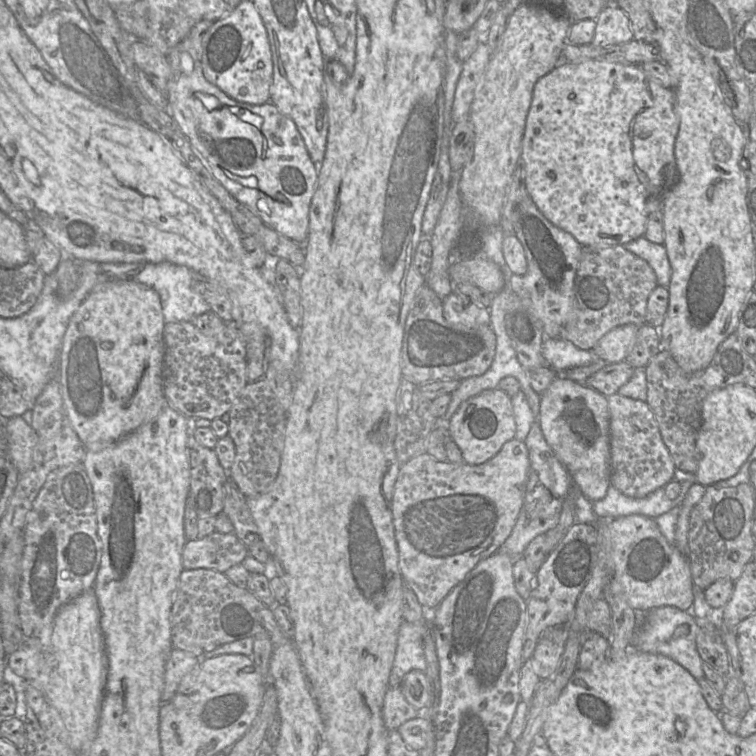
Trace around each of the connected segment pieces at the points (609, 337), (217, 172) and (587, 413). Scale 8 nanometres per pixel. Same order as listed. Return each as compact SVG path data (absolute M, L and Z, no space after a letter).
M626 324L610 330L592 350L596 359L601 359L606 363L625 361L628 351L635 341L638 328L634 324Z
M183 41L170 50L167 58L171 67L168 110L214 178L266 225L294 242L304 244L308 237L309 209L318 172L293 120L281 114L269 101L248 104L227 96L204 77L201 61L193 61L193 57L184 49Z
M558 374L541 395L538 422L546 442L568 471L572 488L591 502L603 499L611 484L607 397Z

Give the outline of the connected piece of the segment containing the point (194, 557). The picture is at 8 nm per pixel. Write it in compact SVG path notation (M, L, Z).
M214 531L203 538L187 540L182 565L184 569L206 568L224 573L241 564L248 553L248 547L234 533Z

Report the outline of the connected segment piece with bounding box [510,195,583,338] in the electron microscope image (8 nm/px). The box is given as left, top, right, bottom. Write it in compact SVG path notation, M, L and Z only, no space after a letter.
M529 195L515 208L512 215L515 236L521 242L526 259L527 271L524 275L511 274L510 286L514 294L523 300L529 300L534 315L543 326L545 338L560 338L560 331L570 317L574 307L574 280L580 262L583 246L568 232L553 225L539 211Z

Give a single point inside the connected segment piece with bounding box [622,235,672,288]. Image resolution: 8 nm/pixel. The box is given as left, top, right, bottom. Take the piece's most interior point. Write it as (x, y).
(655, 255)

